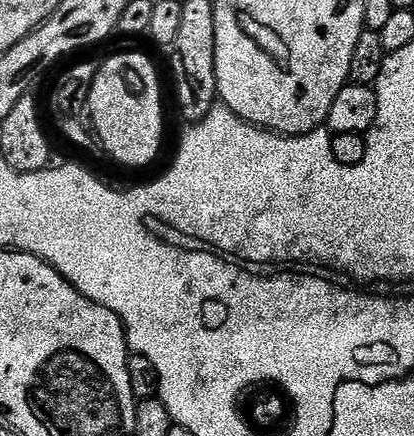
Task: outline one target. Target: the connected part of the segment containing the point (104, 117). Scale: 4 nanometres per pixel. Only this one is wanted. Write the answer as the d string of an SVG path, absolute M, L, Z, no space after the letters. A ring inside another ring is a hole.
M125 51L122 55L111 56L105 64L102 62L89 94L89 121L96 142L105 146L106 153L115 162L125 167L145 167L155 162L165 139L165 107L161 104L161 79L157 76L156 65L137 51Z

